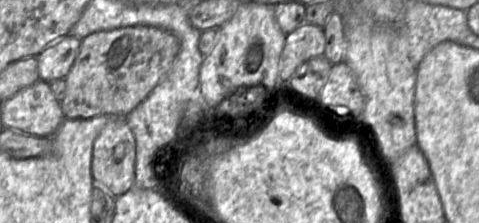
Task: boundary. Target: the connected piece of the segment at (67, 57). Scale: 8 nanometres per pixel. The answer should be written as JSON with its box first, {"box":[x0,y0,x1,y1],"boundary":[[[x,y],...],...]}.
{"box":[36,35,81,83],"boundary":[[[66,35],[46,47],[36,57],[39,80],[50,83],[56,79],[64,79],[79,52],[80,43],[81,39]]]}

